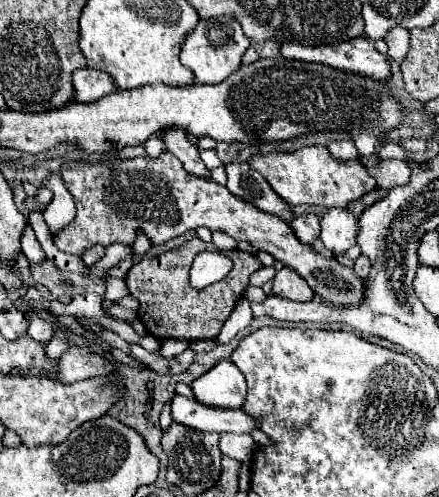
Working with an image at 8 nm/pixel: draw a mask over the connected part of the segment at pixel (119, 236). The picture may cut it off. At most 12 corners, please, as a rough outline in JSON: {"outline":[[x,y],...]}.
{"outline":[[156,159],[72,161],[54,245],[160,245],[208,227],[350,305],[362,279],[280,217]]}

